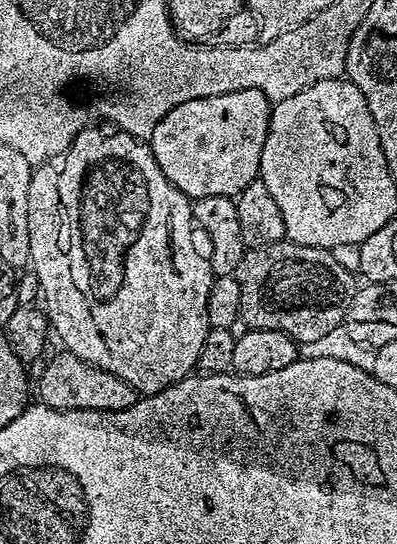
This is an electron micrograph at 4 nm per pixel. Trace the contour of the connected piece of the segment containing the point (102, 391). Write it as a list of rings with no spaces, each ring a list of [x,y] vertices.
[[[60,351],[57,357],[50,357],[43,362],[44,370],[40,373],[39,404],[61,411],[109,413],[110,411],[126,411],[126,407],[130,407],[138,400],[136,389],[130,387],[130,383],[118,379],[118,375],[110,375],[110,371],[102,371],[67,351]]]

